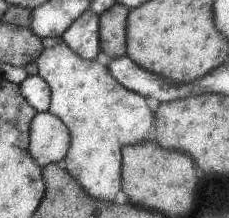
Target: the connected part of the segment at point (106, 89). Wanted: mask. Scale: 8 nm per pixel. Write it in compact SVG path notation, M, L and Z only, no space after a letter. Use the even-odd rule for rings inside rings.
M62 39L49 48L42 48L34 62L38 69L37 74L50 89L48 110L65 124L70 135L68 150L60 163L66 172L75 178L85 193L89 194L89 197L106 202L117 201L121 185L122 155L119 153L119 149L122 149L123 145L143 141L147 137L149 123L154 120L154 115L145 104L145 97L119 85L118 81L110 74L101 56L90 60L81 59L72 49L69 49L69 46Z

